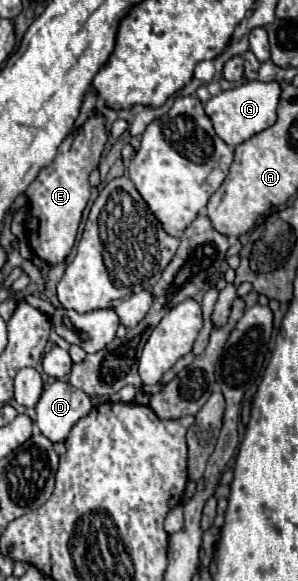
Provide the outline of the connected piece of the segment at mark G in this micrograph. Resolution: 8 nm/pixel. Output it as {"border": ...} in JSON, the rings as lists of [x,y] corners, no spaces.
{"border":[[[246,82],[238,88],[224,90],[218,96],[212,96],[204,110],[206,116],[212,120],[216,134],[228,144],[228,146],[238,146],[250,136],[270,128],[276,122],[276,106],[280,100],[280,84],[278,82]]]}

